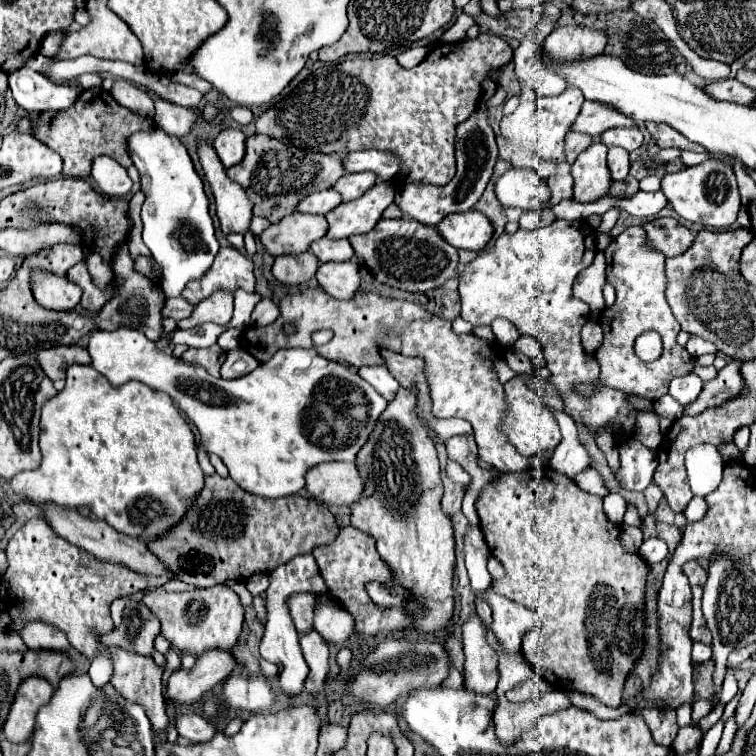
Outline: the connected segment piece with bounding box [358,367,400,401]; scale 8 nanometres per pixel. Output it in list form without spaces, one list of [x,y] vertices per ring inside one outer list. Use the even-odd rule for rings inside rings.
[[[360,367],[360,377],[368,381],[386,401],[392,401],[400,389],[400,383],[386,367]]]

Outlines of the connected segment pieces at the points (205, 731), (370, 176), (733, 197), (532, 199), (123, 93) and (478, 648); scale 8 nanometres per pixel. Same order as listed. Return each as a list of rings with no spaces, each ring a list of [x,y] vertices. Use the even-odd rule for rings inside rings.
[[[196,713],[178,715],[176,729],[178,729],[180,737],[184,737],[192,743],[204,743],[214,737],[214,723],[210,723],[206,717],[196,715]]]
[[[362,171],[362,173],[348,173],[344,175],[336,185],[334,189],[342,195],[344,201],[352,201],[352,199],[358,199],[362,197],[368,189],[372,189],[374,185],[378,183],[378,177],[370,171]]]
[[[708,159],[700,165],[664,175],[660,189],[674,211],[690,223],[700,223],[712,229],[726,229],[736,221],[740,211],[740,193],[734,171],[730,165],[716,159]]]
[[[510,167],[496,179],[494,193],[504,207],[518,207],[526,211],[542,209],[550,199],[548,185],[536,175],[536,171],[516,167]]]
[[[116,79],[114,81],[114,89],[112,89],[112,97],[126,109],[130,109],[132,113],[140,115],[140,117],[154,117],[154,101],[152,97],[146,93],[146,89],[124,81],[124,79]]]
[[[476,615],[468,619],[462,627],[464,631],[464,689],[490,695],[496,689],[498,673],[496,673],[496,653],[484,645],[484,629],[480,629],[480,621]]]

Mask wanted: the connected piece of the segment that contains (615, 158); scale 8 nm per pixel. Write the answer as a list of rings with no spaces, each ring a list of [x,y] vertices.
[[[610,147],[608,149],[608,169],[610,169],[610,175],[614,181],[622,181],[630,169],[628,151],[622,147]]]

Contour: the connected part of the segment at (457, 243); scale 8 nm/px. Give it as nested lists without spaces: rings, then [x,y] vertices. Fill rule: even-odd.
[[[478,211],[450,213],[438,225],[440,235],[456,249],[482,251],[492,239],[492,223]]]

